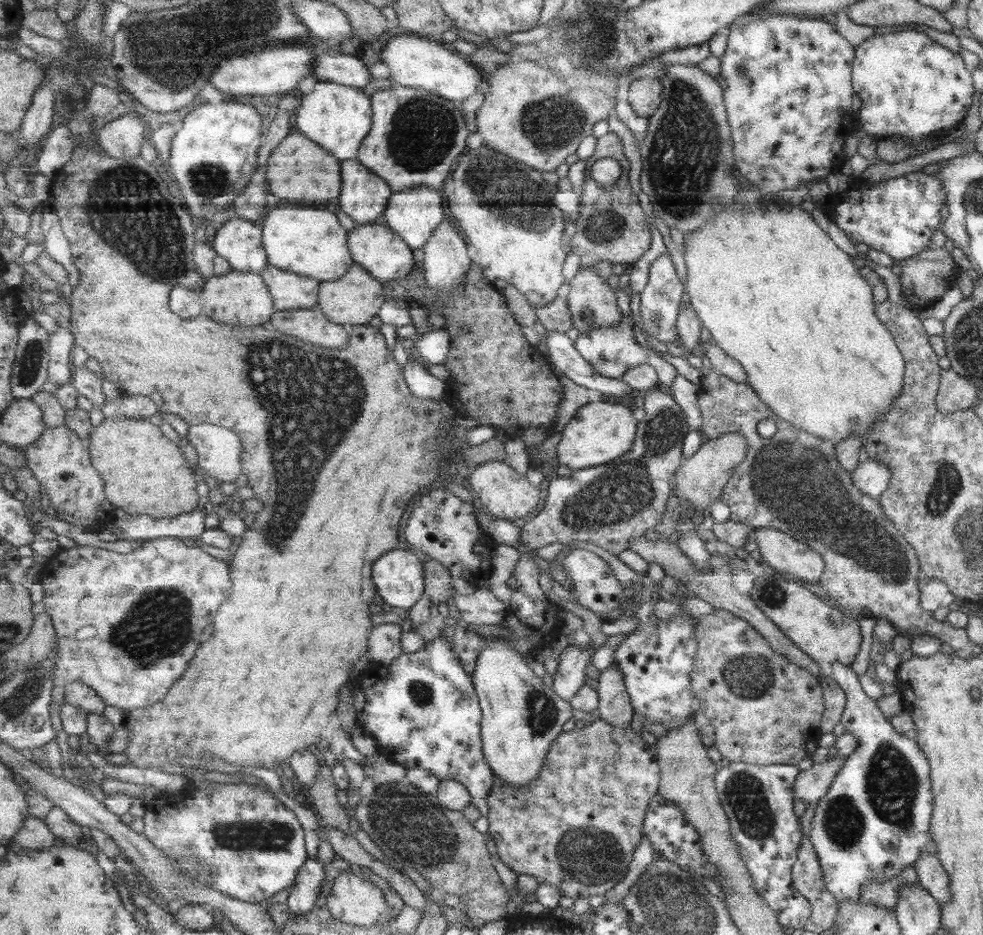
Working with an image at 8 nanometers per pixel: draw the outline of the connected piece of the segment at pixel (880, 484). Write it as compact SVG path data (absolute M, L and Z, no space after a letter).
M868 458L866 462L860 462L851 476L854 486L862 494L866 494L874 500L877 500L886 491L888 483L890 483L890 472L886 466L878 460L872 460L872 458Z

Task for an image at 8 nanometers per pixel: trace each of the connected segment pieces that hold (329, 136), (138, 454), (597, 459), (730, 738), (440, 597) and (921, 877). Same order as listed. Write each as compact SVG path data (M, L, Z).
M319 81L311 93L303 95L297 115L299 131L343 161L359 158L362 146L375 123L372 97L360 87L332 81Z
M105 417L97 426L89 441L89 449L93 463L103 476L108 492L108 499L118 508L122 508L132 515L148 514L154 518L171 517L173 520L182 514L192 512L200 506L198 494L198 476L194 474L189 458L184 450L172 442L158 424L152 424L149 419L124 417Z
M605 401L588 403L562 432L564 440L559 446L560 463L575 471L612 463L632 450L640 425L641 421L634 416L634 410L630 406Z
M716 609L697 618L698 653L693 672L693 691L699 712L715 729L715 746L730 762L798 763L811 756L822 736L819 727L825 713L822 688L818 678L808 669L789 662L775 652L765 638L745 619L729 611Z
M430 557L425 562L425 566L426 593L433 598L435 605L439 605L441 602L453 601L456 593L452 583L455 579L452 577L450 569L442 562Z
M922 852L920 856L914 866L919 886L934 896L939 904L950 902L950 875L941 866L936 855Z

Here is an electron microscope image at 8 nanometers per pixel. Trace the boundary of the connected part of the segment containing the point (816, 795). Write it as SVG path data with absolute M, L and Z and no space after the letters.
M830 756L823 763L813 763L810 768L799 771L798 776L794 779L795 798L802 800L804 804L816 805L830 789L844 761L846 761L846 756Z

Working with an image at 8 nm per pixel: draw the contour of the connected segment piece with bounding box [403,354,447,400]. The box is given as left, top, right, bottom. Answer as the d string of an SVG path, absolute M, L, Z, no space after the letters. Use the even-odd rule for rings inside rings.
M413 354L409 355L409 362L403 368L408 388L418 398L437 400L447 394L447 381L438 378L427 370L422 364L416 361Z

